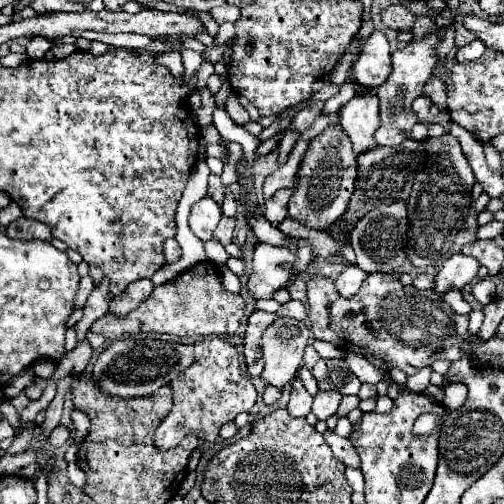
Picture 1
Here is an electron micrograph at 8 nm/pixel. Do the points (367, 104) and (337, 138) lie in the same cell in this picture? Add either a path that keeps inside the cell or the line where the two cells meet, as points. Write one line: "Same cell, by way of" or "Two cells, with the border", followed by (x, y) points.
Two cells, with the border (338, 122), (350, 137), (353, 149), (357, 155)

